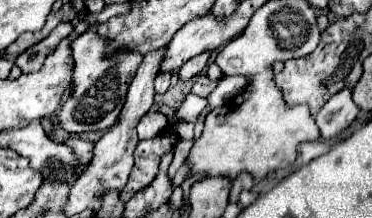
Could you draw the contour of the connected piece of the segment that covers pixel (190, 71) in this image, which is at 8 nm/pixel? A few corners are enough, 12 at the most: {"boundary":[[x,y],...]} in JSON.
{"boundary":[[203,51],[179,69],[179,79],[187,81],[203,71],[211,51]]}

